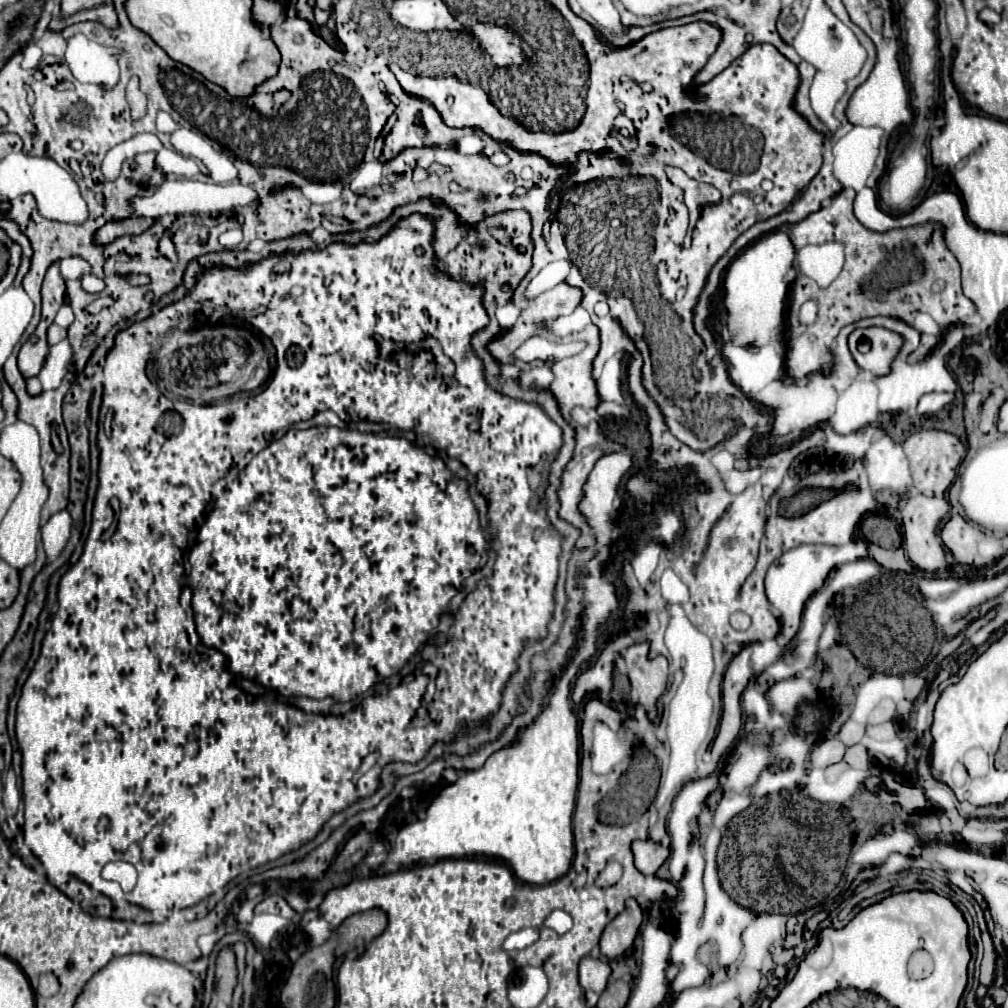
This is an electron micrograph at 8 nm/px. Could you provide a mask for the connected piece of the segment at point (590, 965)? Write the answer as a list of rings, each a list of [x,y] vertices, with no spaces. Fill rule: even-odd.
[[[586,956],[580,960],[578,978],[580,978],[580,986],[584,990],[594,990],[596,994],[600,994],[608,984],[610,966],[604,960],[596,960],[592,956]]]

